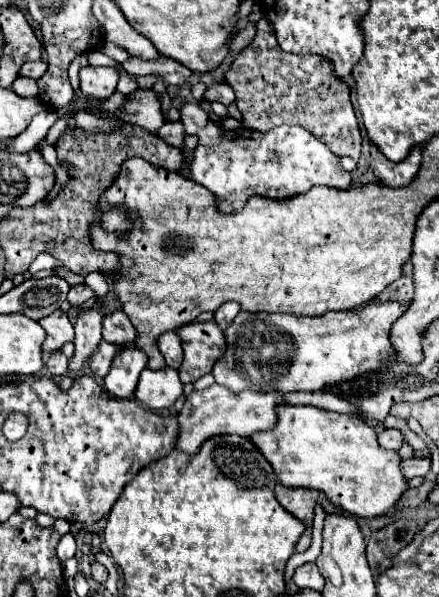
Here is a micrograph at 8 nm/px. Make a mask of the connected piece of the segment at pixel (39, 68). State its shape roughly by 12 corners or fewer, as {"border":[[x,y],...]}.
{"border":[[43,61],[25,63],[23,77],[39,79],[47,65]]}

